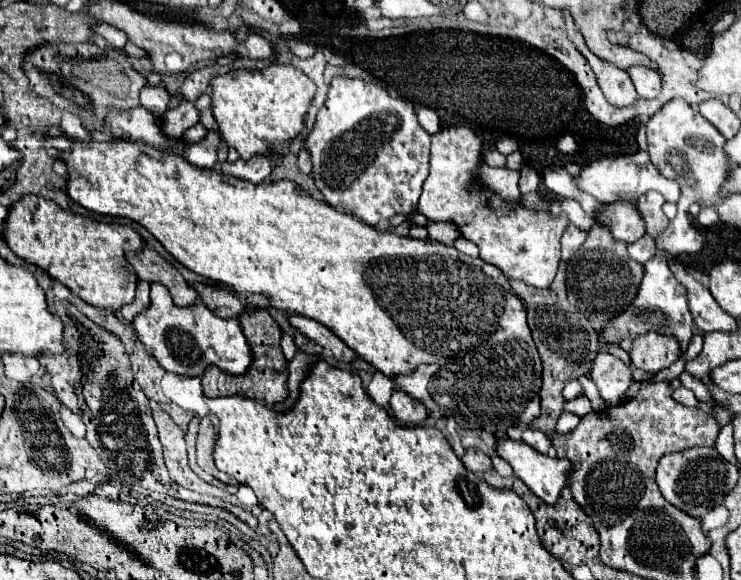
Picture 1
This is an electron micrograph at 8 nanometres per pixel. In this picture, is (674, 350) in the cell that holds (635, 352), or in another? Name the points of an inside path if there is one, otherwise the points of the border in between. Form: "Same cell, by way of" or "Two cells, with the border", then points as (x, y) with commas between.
Same cell, by way of (645, 352), (664, 341)

